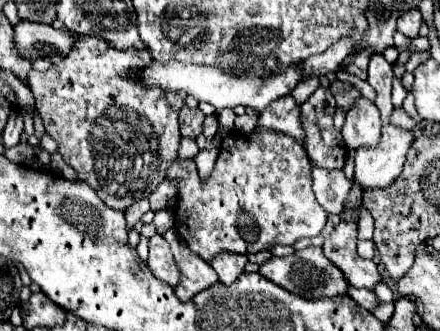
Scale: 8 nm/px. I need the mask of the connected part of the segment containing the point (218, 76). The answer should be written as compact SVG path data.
M153 62L153 66L137 72L133 78L143 82L145 86L159 86L167 92L185 90L189 96L195 96L199 102L209 102L217 110L249 106L255 112L263 112L269 106L269 102L293 92L293 88L303 80L303 66L301 62L297 62L297 64L287 66L279 74L271 74L267 78L255 78L255 76L233 76L213 66L193 66L193 64L183 64L183 62L167 62L167 64Z

